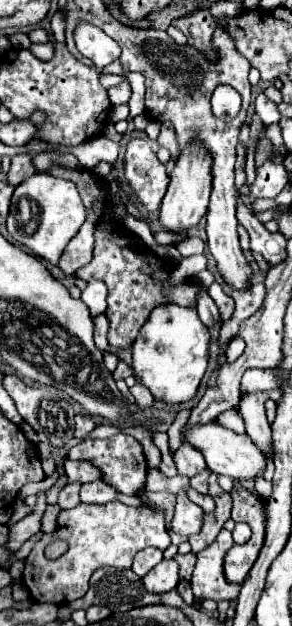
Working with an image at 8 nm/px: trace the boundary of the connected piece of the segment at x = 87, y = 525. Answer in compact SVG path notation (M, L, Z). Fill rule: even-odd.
M118 500L102 506L78 504L72 510L60 510L56 518L56 530L44 534L34 544L32 552L26 558L22 582L26 584L30 596L36 602L52 602L58 606L68 604L86 594L88 580L98 568L130 568L136 552L140 552L146 546L156 546L162 550L170 546L170 534L166 530L164 512L158 506L144 504L140 508L130 508ZM56 538L66 540L70 544L70 550L58 560L48 560L44 556L44 548Z

